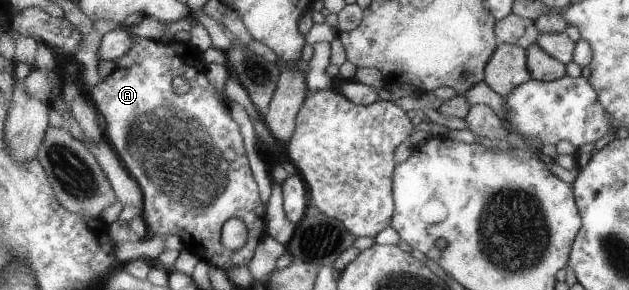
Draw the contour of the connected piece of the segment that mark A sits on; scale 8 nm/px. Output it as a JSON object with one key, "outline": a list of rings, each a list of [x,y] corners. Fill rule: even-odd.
{"outline":[[[135,36],[133,38],[132,48],[129,48],[129,51],[116,61],[116,67],[111,73],[106,75],[104,79],[99,81],[90,90],[90,96],[95,102],[96,109],[98,109],[105,118],[106,126],[104,136],[106,141],[110,144],[122,165],[126,168],[130,176],[136,180],[138,186],[140,186],[142,190],[144,198],[143,218],[147,230],[152,232],[154,236],[158,234],[173,234],[179,236],[186,250],[198,254],[200,258],[204,258],[204,260],[208,260],[210,264],[222,268],[224,272],[228,272],[237,265],[246,266],[247,263],[254,258],[258,245],[261,243],[265,234],[268,233],[267,208],[265,202],[262,202],[260,186],[258,186],[258,182],[256,182],[256,178],[254,178],[254,172],[252,172],[252,168],[250,168],[250,158],[248,158],[246,148],[244,148],[244,136],[242,136],[242,132],[240,132],[240,124],[234,120],[234,116],[232,116],[232,112],[230,112],[230,106],[228,106],[224,94],[223,97],[218,96],[218,92],[216,92],[214,86],[210,84],[210,80],[208,80],[208,76],[206,76],[206,64],[202,60],[201,53],[202,52],[191,42],[180,42],[178,40],[172,42],[155,41],[142,36]],[[176,76],[183,77],[190,85],[190,90],[184,95],[178,94],[178,92],[174,90],[172,80],[174,80]],[[231,221],[244,222],[249,228],[248,240],[246,244],[238,250],[226,248],[222,242],[223,226]]]}

